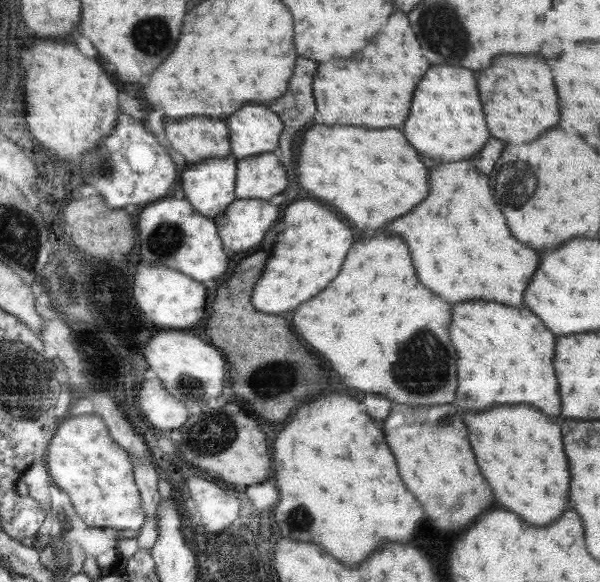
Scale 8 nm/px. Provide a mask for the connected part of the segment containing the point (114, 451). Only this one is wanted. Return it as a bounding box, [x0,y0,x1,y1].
[45,415,146,532]

